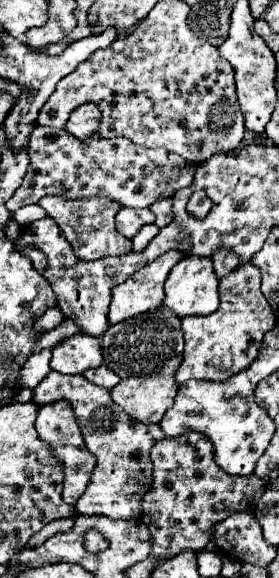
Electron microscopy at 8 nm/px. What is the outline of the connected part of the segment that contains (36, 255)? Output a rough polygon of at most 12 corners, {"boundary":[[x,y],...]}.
{"boundary":[[27,246],[19,252],[31,258],[39,274],[47,268],[47,256],[41,250]]}

